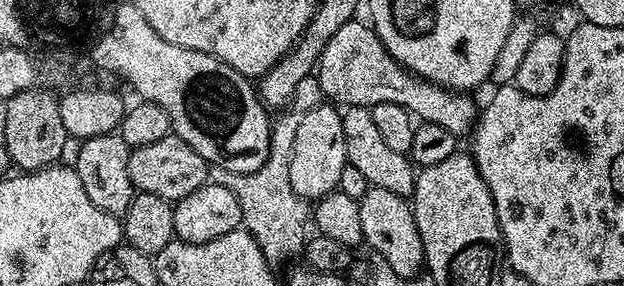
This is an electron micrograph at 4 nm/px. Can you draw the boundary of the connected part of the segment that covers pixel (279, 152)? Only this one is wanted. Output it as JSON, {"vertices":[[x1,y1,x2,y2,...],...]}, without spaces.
{"vertices":[[311,75,308,78,304,78,303,81,299,83,298,86,296,86,296,93,293,95,293,98,290,103,290,109,287,109,286,111,283,111,279,116,281,116,279,119,278,117,273,121,273,124,271,125,271,133,270,133,270,144,269,144,269,154,268,158,265,159,265,162,263,166,260,166,260,168,256,172,249,172,246,175,237,175,234,172,226,171,222,167,216,167,212,166,209,169,208,172,208,178,209,181,213,184,223,185,226,189,232,190,233,194,236,196,236,200,240,205,241,210,241,216,242,216,242,224,245,228,245,231,250,232,254,237,256,238,256,242,259,246,262,247,262,253,264,254,264,258,267,260,267,262,270,263,271,268,278,270,281,269,280,266,282,263,285,262,286,259,289,258,290,255,293,254,293,252,301,253,304,248,304,241,307,239,308,231,306,232,306,224,308,228,308,223,310,220,310,206,309,203,305,200,303,200,302,197,298,196,295,192,295,190,292,188,291,184,291,152,292,152,292,146,295,144,295,138,296,138,296,131,297,127,300,124,300,118,303,116,304,113,307,113,308,110,314,109,316,105,323,103,324,97,322,95,322,87,319,86,319,82,317,80,317,77,315,75]]}

